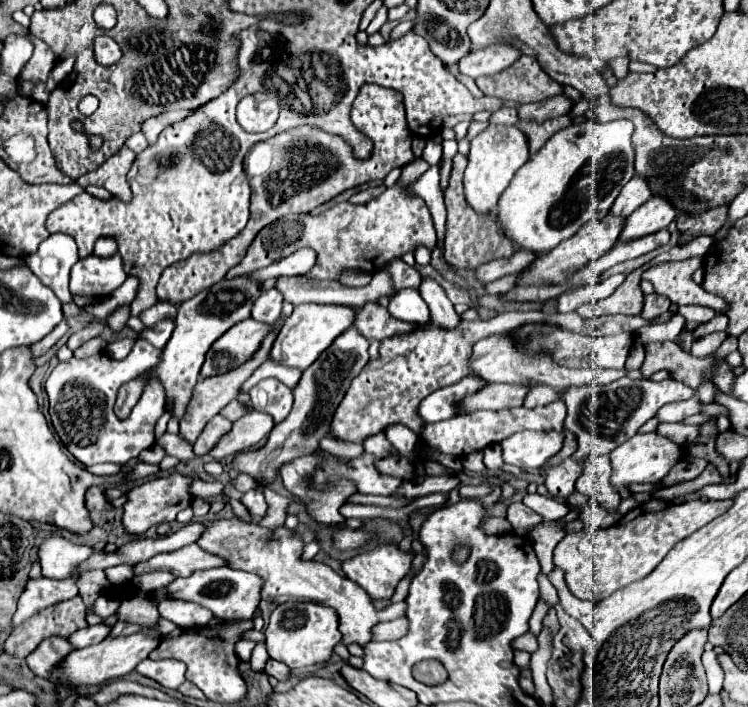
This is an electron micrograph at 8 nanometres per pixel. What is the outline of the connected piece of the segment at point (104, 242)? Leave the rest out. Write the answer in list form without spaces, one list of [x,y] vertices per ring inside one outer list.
[[[102,237],[102,239],[96,241],[94,255],[98,255],[98,257],[108,257],[108,255],[112,255],[112,253],[116,253],[116,241],[114,241],[114,239]]]

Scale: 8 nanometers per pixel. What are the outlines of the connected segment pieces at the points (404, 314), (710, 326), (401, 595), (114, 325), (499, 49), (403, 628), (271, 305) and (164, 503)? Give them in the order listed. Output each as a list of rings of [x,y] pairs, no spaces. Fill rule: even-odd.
[[[402,289],[396,293],[396,297],[390,299],[388,311],[402,319],[402,321],[410,321],[410,323],[428,323],[430,321],[430,311],[424,303],[424,299],[420,297],[418,291],[414,289]]]
[[[716,315],[708,323],[701,325],[694,330],[693,340],[697,340],[715,331],[726,331],[728,329],[728,325],[729,319],[726,315]]]
[[[410,569],[404,577],[402,577],[402,581],[398,583],[398,587],[396,587],[396,593],[394,593],[394,597],[392,597],[392,603],[402,603],[404,599],[406,599],[406,595],[408,595],[408,587],[410,587],[410,579],[414,577],[414,569]]]
[[[128,305],[124,307],[118,307],[110,317],[108,317],[108,325],[114,333],[120,333],[124,327],[126,327],[126,321],[130,317],[130,311],[128,311]]]
[[[494,43],[490,47],[472,51],[466,57],[462,57],[458,61],[458,71],[472,79],[480,75],[494,75],[510,67],[520,55],[522,51],[518,51],[516,47],[510,47],[510,43]]]
[[[405,617],[390,622],[379,623],[372,629],[373,640],[398,640],[407,634],[408,629],[408,621]]]
[[[268,289],[254,301],[252,317],[256,321],[274,325],[282,317],[282,303],[284,303],[282,293],[278,289]]]
[[[172,473],[168,477],[158,477],[158,479],[150,479],[142,485],[132,487],[126,497],[128,501],[124,503],[124,515],[122,515],[122,527],[128,535],[142,535],[146,533],[150,527],[156,527],[160,523],[172,523],[178,515],[178,511],[186,509],[192,505],[194,495],[190,493],[190,485],[192,485],[192,477],[184,475],[184,473]]]

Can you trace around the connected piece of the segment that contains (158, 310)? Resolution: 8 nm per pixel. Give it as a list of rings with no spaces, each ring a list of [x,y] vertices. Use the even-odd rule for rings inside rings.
[[[158,301],[154,307],[146,309],[146,313],[140,315],[140,319],[146,327],[154,327],[158,321],[174,319],[174,317],[176,317],[176,307],[168,305],[168,303],[162,303],[162,301]]]

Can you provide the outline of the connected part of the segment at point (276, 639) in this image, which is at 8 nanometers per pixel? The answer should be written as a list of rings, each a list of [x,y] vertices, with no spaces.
[[[304,601],[278,605],[270,615],[270,623],[264,635],[266,635],[268,655],[276,661],[286,663],[290,669],[326,665],[334,653],[334,647],[342,641],[336,613],[332,609],[320,607],[316,603],[304,603]]]

